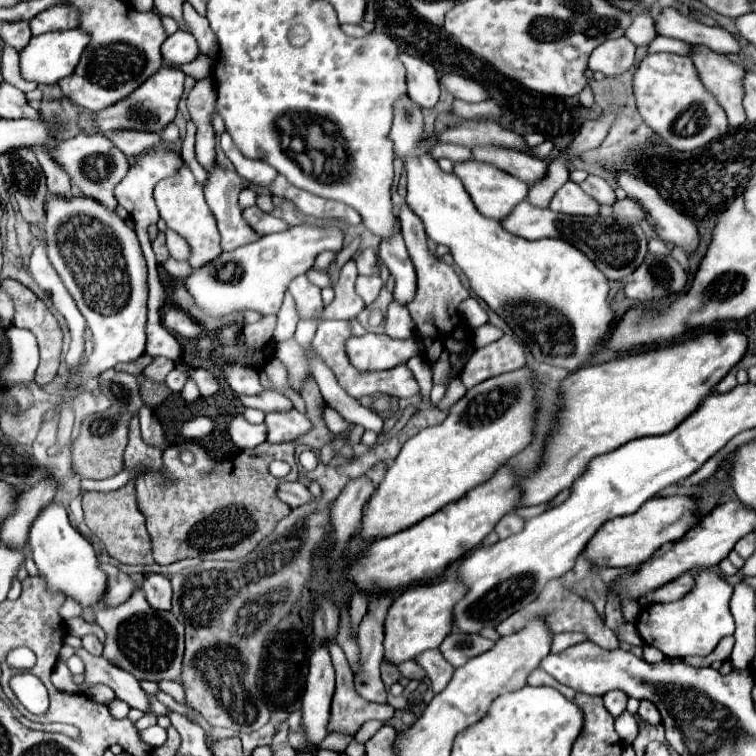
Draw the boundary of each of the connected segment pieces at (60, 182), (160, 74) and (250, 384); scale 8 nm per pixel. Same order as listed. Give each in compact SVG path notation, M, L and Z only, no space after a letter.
M53 141L43 145L43 147L35 147L35 155L43 167L43 173L47 177L47 187L49 187L49 193L51 195L57 195L57 197L73 197L71 195L71 183L67 179L67 173L65 171L59 171L59 167L55 167L55 163L51 163L51 157L45 153L47 147L53 147Z
M163 65L151 79L147 79L147 83L143 83L139 87L139 91L133 91L127 99L123 99L123 103L119 103L115 107L107 107L107 111L99 111L97 125L101 131L119 129L119 127L133 127L139 131L145 129L145 131L159 133L165 125L169 125L175 119L177 103L183 95L183 87L185 87L185 73L175 67Z
M237 363L227 365L225 381L229 383L229 387L233 391L243 393L243 395L257 395L257 393L263 391L263 387L259 383L259 377L257 377L257 371L247 369L243 365L237 365Z

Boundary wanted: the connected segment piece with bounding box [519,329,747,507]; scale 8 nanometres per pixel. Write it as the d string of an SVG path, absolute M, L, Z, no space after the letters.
M705 329L683 343L641 351L611 359L609 363L583 367L563 381L563 411L559 425L547 443L543 465L537 473L521 477L521 507L551 501L583 475L589 461L613 451L631 439L673 431L699 409L711 389L743 359L747 335L735 329Z

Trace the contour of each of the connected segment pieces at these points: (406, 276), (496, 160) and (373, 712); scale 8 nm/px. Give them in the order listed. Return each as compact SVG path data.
M395 235L391 241L381 241L379 259L395 279L393 299L407 305L411 301L411 295L415 295L417 275L415 275L415 267L409 259L409 253L405 249L401 235Z
M481 145L475 147L473 151L475 161L481 163L491 163L495 167L499 167L501 171L507 171L511 175L515 175L517 179L525 181L527 185L535 183L535 179L543 179L543 175L547 173L547 163L541 159L535 159L523 151L515 151L515 149L505 149L499 145Z
M331 643L329 651L337 671L337 685L331 701L331 719L327 731L353 737L369 719L391 719L395 713L391 705L371 703L355 691L353 673L347 663L347 657L343 655L343 649L339 649L337 643Z

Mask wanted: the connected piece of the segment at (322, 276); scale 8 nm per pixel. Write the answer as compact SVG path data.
M311 269L311 271L307 271L307 279L309 279L313 285L316 285L320 289L334 287L330 281L329 275L327 275L325 271L317 271L317 269Z

